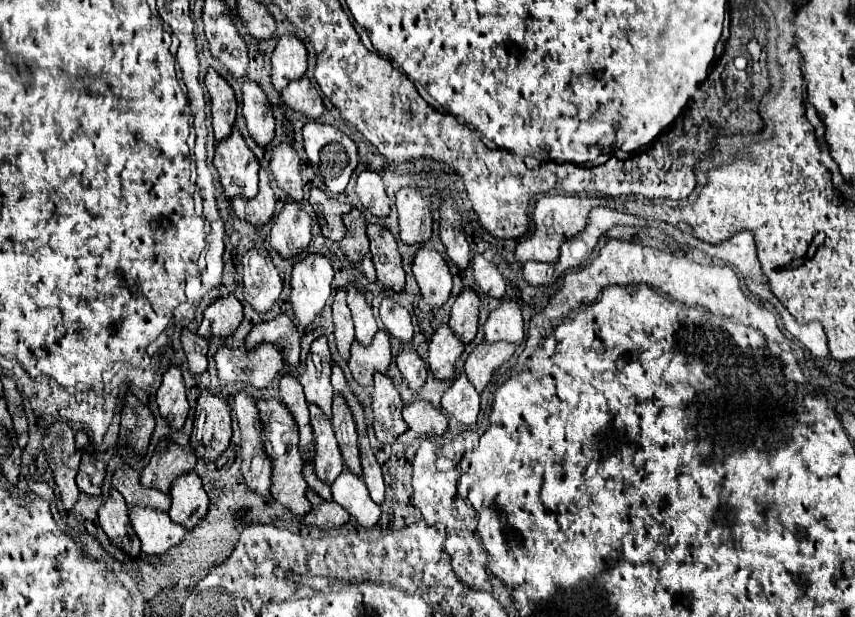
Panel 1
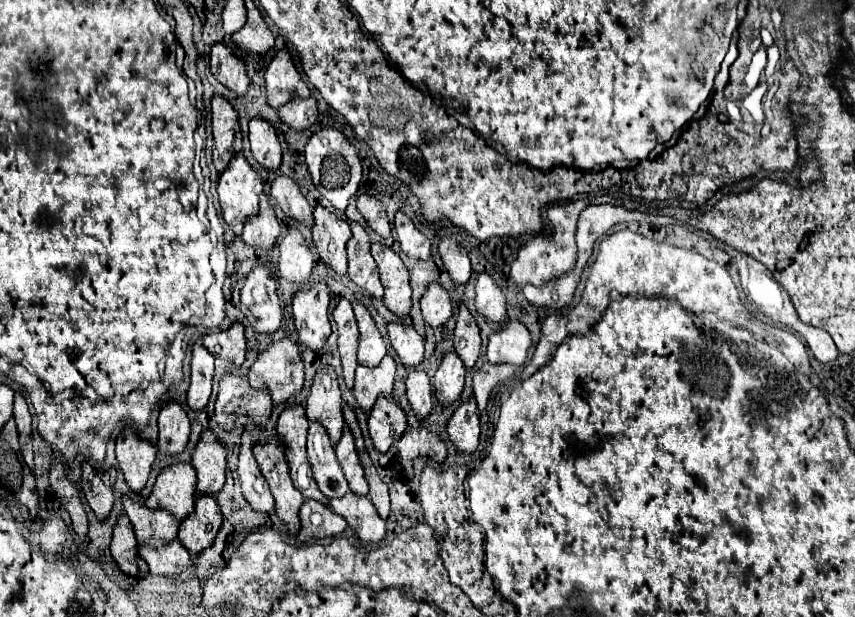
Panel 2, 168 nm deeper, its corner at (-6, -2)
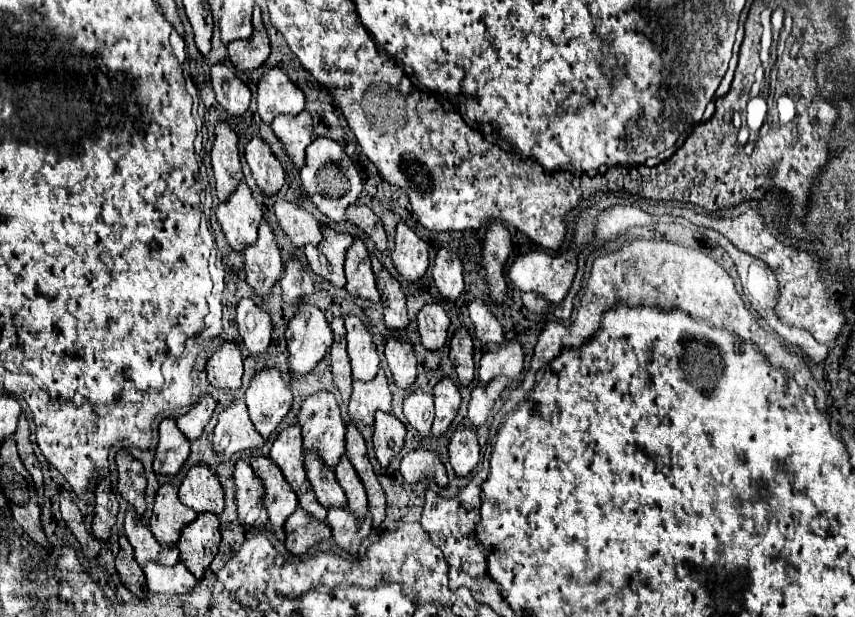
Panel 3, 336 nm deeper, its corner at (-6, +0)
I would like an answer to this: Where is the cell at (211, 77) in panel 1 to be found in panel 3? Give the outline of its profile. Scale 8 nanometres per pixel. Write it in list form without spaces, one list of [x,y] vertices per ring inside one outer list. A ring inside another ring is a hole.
[[[226,121],[216,125],[216,141],[212,147],[212,167],[216,179],[216,195],[226,203],[236,187],[242,183],[242,165],[238,155],[238,137]]]

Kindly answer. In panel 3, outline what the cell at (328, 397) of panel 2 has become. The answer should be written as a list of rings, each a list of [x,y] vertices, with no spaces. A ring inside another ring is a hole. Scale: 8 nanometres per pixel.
[[[320,391],[308,397],[298,411],[298,425],[302,429],[304,453],[314,453],[324,465],[334,469],[340,457],[344,455],[344,433],[346,433],[346,425],[340,417],[336,397],[330,391]]]

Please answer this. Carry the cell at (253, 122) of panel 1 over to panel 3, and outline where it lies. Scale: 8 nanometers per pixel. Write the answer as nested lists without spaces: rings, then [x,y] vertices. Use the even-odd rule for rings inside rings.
[[[252,137],[252,141],[246,145],[244,157],[260,191],[266,197],[274,197],[284,185],[284,169],[272,155],[270,147],[260,137]]]

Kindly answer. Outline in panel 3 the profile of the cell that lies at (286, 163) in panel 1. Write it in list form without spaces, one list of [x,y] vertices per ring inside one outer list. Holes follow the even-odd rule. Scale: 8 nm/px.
[[[278,199],[274,203],[274,213],[276,213],[278,225],[288,235],[292,245],[296,245],[298,249],[302,249],[308,243],[318,245],[322,241],[320,225],[306,209],[298,207],[298,205],[290,203],[290,201]]]

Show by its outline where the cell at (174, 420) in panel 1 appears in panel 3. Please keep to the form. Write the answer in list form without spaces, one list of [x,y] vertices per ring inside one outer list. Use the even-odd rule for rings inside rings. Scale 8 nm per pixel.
[[[164,419],[160,423],[160,441],[156,449],[156,459],[154,459],[154,473],[160,475],[176,475],[184,461],[190,455],[190,441],[176,429],[174,419]]]

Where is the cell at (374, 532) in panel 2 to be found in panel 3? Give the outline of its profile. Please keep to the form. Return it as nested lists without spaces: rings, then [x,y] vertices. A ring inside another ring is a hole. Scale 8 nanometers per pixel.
[[[328,509],[328,517],[326,523],[332,529],[332,539],[336,541],[336,545],[344,551],[348,551],[350,555],[358,553],[360,541],[372,531],[370,519],[366,521],[356,521],[356,517],[352,517],[352,513],[348,513],[348,509]]]

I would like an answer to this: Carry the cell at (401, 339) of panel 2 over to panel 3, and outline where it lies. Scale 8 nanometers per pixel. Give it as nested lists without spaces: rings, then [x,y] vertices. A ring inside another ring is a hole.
[[[390,337],[386,341],[384,355],[386,355],[386,361],[392,371],[396,387],[402,391],[408,391],[412,387],[412,383],[416,381],[416,357],[414,357],[412,345]]]

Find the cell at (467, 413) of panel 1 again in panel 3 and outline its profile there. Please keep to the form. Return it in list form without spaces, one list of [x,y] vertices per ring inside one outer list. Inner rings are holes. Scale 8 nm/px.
[[[462,425],[454,431],[450,445],[448,445],[450,465],[458,477],[466,477],[478,465],[480,459],[480,445],[476,441],[476,433],[472,427]]]

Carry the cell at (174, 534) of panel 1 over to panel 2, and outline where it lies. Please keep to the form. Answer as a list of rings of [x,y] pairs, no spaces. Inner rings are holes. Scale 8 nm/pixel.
[[[178,537],[164,541],[160,547],[142,543],[140,557],[148,563],[150,573],[156,573],[156,575],[176,575],[192,563],[188,549],[182,545]]]

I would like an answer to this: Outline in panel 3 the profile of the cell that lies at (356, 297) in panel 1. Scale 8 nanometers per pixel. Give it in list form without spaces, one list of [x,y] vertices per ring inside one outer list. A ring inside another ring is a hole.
[[[348,315],[344,319],[344,329],[346,329],[346,343],[348,343],[350,365],[352,365],[352,379],[372,381],[380,365],[380,357],[376,345],[372,343],[372,335],[366,331],[362,321],[354,315]]]

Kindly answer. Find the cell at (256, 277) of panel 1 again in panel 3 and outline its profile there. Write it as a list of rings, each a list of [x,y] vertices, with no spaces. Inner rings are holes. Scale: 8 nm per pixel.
[[[242,299],[238,303],[236,323],[242,343],[250,351],[250,355],[260,355],[268,349],[272,333],[270,315],[254,299]]]

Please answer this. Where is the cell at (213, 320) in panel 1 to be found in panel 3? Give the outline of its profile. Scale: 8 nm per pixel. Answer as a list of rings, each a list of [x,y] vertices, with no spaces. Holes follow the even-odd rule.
[[[224,343],[206,365],[210,385],[218,389],[240,389],[242,355],[236,343]]]

